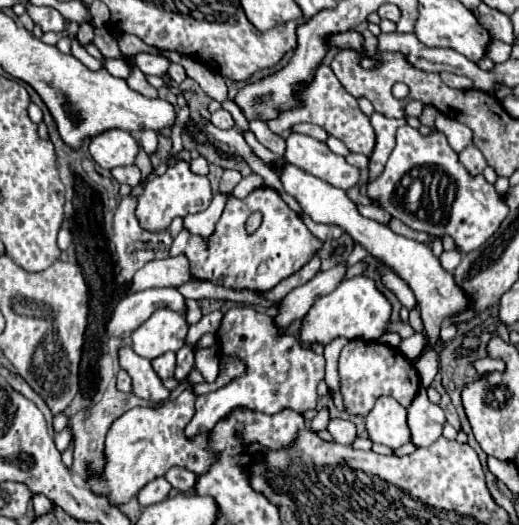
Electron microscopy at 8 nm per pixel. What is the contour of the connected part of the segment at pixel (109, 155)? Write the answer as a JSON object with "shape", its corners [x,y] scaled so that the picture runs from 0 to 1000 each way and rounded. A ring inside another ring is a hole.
{"shape":[[[204,248],[173,267],[173,297],[204,324],[258,312],[266,293],[266,267],[243,248]]]}

